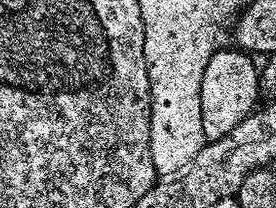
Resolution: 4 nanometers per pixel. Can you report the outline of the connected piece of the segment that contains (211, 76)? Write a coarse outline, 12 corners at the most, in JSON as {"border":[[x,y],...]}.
{"border":[[220,48],[200,80],[207,140],[228,136],[259,105],[260,70]]}

